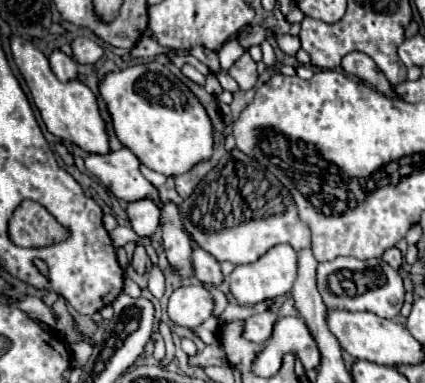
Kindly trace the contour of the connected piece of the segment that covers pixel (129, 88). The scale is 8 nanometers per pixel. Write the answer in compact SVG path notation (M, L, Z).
M147 62L107 74L101 82L101 98L107 102L117 138L147 168L179 176L213 154L213 126L207 110L195 94L163 64Z

